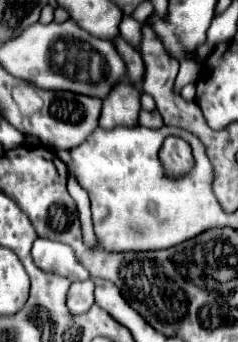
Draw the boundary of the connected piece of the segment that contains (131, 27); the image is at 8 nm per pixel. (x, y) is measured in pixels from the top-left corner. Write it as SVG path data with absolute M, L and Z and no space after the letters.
M123 16L121 20L121 36L123 40L127 40L131 46L139 46L141 42L141 22L137 22L131 16Z

